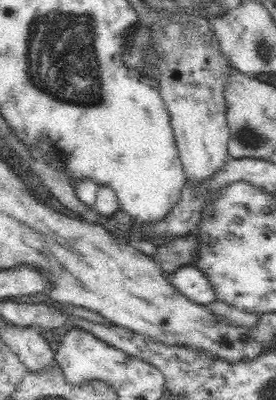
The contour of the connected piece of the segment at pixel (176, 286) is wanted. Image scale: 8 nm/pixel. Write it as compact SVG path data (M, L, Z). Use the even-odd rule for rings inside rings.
M183 265L175 272L167 274L166 278L173 290L184 296L191 304L206 307L213 302L214 294L208 280L193 266Z

